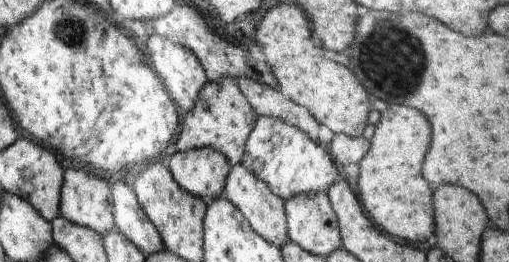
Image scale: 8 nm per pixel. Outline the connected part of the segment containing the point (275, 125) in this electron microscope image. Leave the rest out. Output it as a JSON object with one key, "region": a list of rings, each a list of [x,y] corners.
{"region":[[[258,116],[240,161],[250,174],[265,182],[283,201],[299,194],[326,193],[328,187],[340,177],[333,162],[328,147],[318,139],[311,139],[293,124],[265,116]]]}

